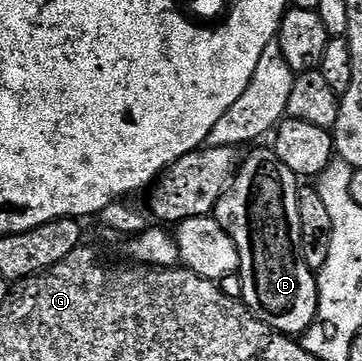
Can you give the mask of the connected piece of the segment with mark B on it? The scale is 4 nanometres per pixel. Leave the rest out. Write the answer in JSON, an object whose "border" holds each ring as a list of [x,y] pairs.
{"border":[[[270,147],[258,148],[254,149],[256,152],[248,160],[246,157],[240,163],[230,188],[219,199],[213,215],[231,235],[239,251],[238,276],[244,283],[242,303],[273,331],[299,338],[319,314],[319,282],[316,273],[305,266],[305,258],[301,254],[301,214],[297,214],[297,194],[301,180]]]}

